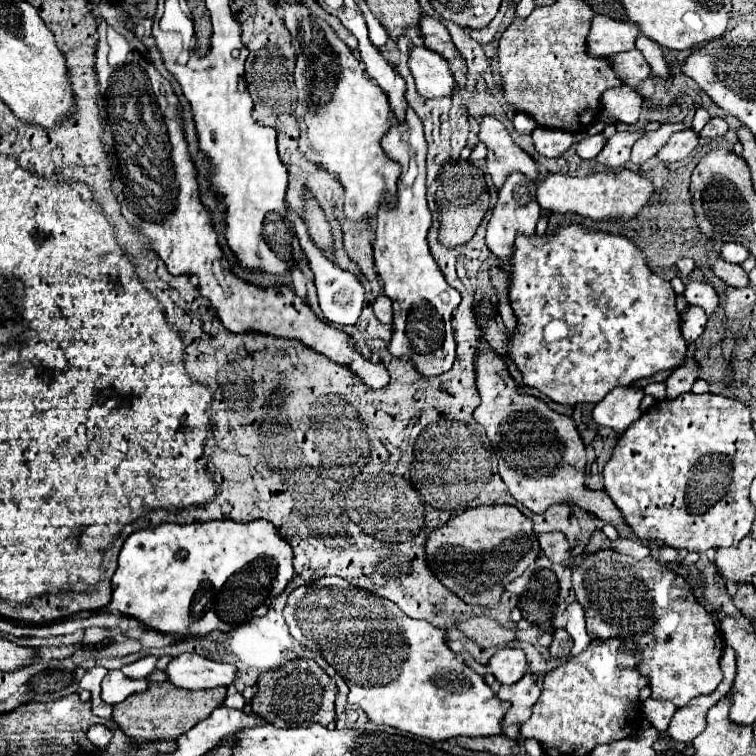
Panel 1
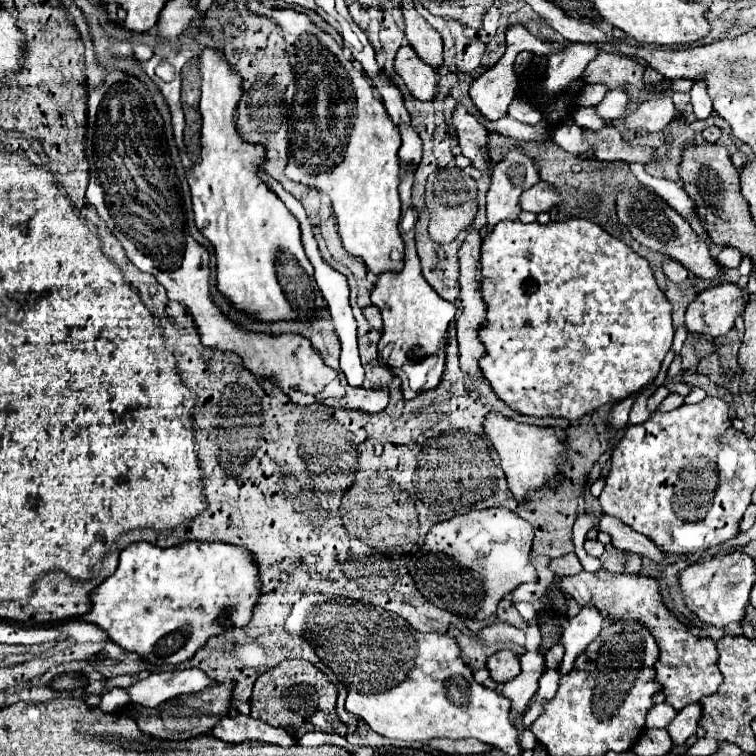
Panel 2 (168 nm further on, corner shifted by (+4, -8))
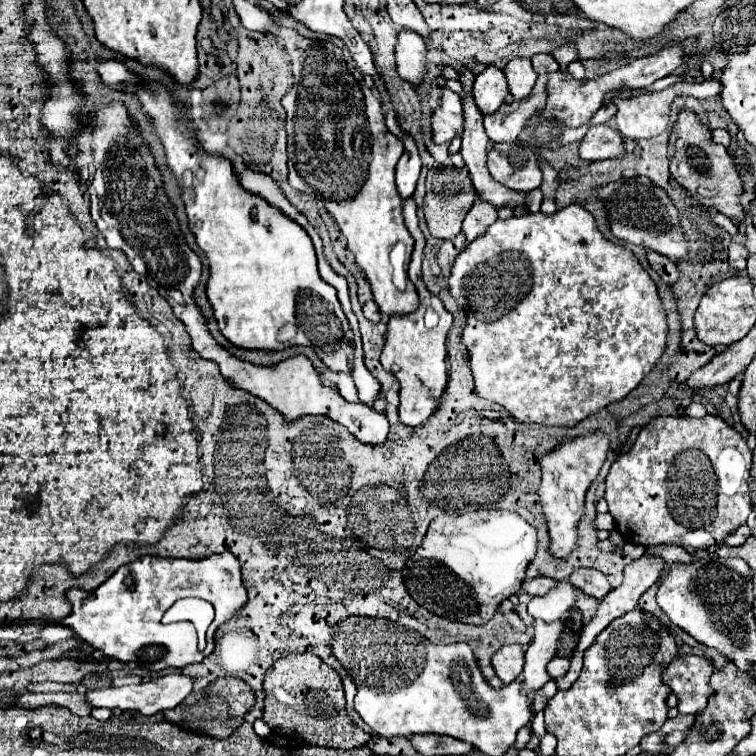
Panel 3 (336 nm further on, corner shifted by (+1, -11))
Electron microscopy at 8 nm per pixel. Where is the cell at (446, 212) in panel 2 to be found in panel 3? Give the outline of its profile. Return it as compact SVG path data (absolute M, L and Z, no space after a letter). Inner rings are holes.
M449 165L449 167L431 169L427 173L427 195L425 195L425 203L423 203L429 233L437 239L455 239L461 233L461 223L463 223L465 215L469 213L469 209L473 207L475 199L477 199L477 193L475 193L475 187L473 187L465 167L457 169L457 167Z

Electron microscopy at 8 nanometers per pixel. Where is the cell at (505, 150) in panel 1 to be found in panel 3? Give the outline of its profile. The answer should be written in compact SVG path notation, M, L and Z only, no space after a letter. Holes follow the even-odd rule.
M443 89L441 105L433 111L431 123L435 143L451 143L455 137L461 137L465 125L461 97L451 89Z

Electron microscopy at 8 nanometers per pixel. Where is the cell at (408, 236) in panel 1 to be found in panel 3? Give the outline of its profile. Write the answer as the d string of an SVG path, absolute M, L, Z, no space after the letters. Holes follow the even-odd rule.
M409 197L405 201L403 207L403 215L405 215L405 225L409 229L409 233L415 239L415 249L413 249L413 257L409 263L409 279L411 283L417 287L417 295L421 299L421 307L409 315L391 315L389 323L387 323L387 341L381 353L381 365L385 367L385 371L389 371L391 375L395 375L395 379L401 383L401 403L399 403L399 417L405 425L421 425L429 419L429 415L439 407L443 389L447 385L447 365L445 365L445 339L447 339L447 331L453 323L453 315L441 305L441 301L427 291L423 279L421 279L421 255L423 255L423 247L425 247L425 239L419 237L421 229L419 229L419 219L417 219L417 207L415 207L415 199ZM431 305L437 313L439 313L439 323L433 329L427 329L423 323L423 313L425 307Z

